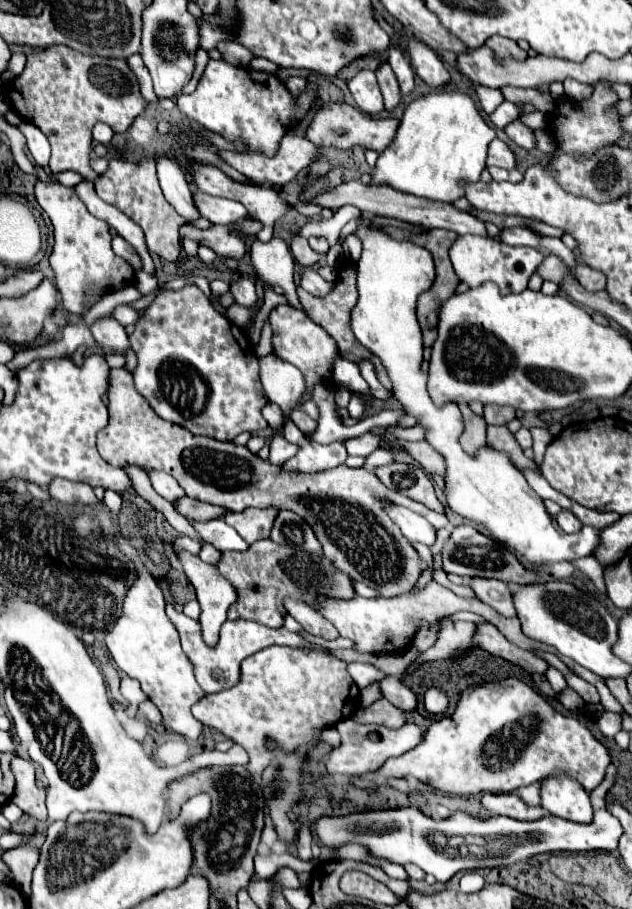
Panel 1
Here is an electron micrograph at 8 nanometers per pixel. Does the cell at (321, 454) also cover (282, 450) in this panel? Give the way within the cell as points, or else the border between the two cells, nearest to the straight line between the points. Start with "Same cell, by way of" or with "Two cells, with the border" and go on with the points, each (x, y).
Two cells, with the border (281, 466), (283, 466), (285, 461), (294, 457), (298, 451), (297, 446), (289, 443), (282, 435)

